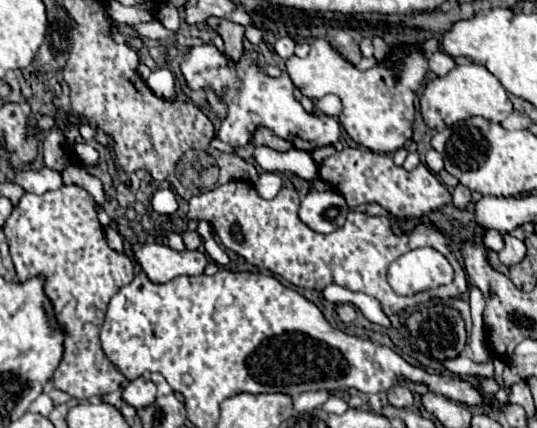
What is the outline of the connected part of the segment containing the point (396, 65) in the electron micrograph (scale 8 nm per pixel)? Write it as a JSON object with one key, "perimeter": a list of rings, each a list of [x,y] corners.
{"perimeter":[[[319,39],[313,41],[305,59],[293,55],[285,61],[285,65],[295,87],[309,99],[315,101],[329,93],[341,99],[343,111],[339,113],[339,121],[355,143],[375,153],[393,153],[405,147],[413,137],[415,95],[429,71],[429,57],[437,51],[439,43],[435,39],[429,39],[419,47],[397,45],[379,65],[367,71],[359,71],[345,57],[341,57],[327,39]]]}

